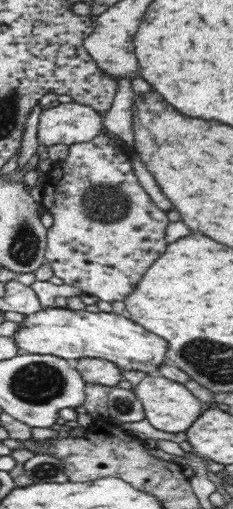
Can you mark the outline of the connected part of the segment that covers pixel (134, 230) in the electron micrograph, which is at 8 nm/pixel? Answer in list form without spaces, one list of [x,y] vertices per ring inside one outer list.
[[[101,133],[92,141],[84,141],[69,145],[66,158],[58,162],[52,162],[50,170],[46,173],[45,182],[37,192],[41,198],[41,205],[52,215],[52,226],[46,230],[47,246],[44,257],[45,262],[48,263],[53,270],[54,281],[72,287],[78,287],[80,292],[94,296],[98,300],[110,302],[111,304],[116,301],[124,302],[127,296],[135,291],[136,286],[139,285],[140,280],[143,279],[144,273],[152,266],[152,263],[164,254],[167,247],[165,230],[171,223],[168,220],[168,215],[153,203],[150,196],[146,194],[144,188],[140,185],[138,177],[134,175],[134,171],[132,170],[132,163],[130,163],[131,159],[132,156],[127,152],[124,145],[116,142],[115,138],[110,134]]]

